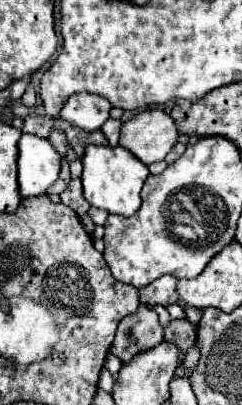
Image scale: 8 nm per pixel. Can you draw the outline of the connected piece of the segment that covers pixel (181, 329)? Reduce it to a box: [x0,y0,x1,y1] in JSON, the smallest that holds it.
[164,319,196,375]

